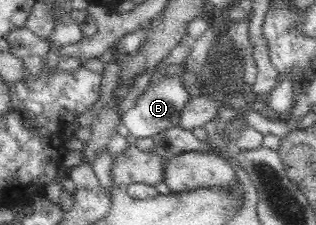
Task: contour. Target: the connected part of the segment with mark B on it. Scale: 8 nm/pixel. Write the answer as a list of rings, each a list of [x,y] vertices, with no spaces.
[[[163,70],[153,78],[148,87],[137,97],[130,111],[122,118],[122,128],[125,133],[130,133],[136,139],[147,138],[162,133],[170,127],[179,126],[182,108],[191,97],[182,86],[180,77],[162,74]]]

